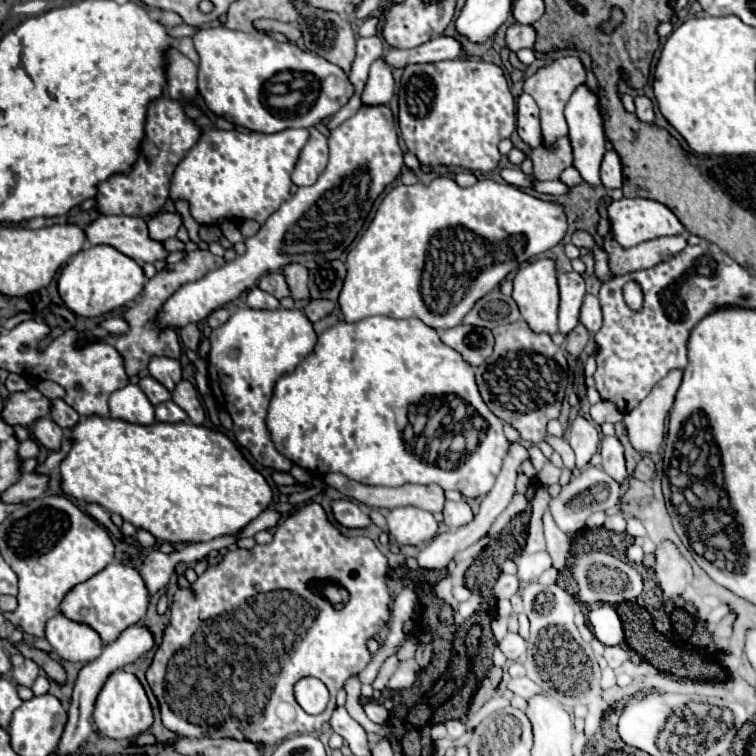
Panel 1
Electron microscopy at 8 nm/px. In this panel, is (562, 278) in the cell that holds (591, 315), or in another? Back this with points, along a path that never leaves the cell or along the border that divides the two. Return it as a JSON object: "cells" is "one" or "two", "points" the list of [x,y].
{"cells":"two","points":[[579,324],[579,313],[581,312],[581,307],[583,306],[583,299],[585,298],[586,292]]}

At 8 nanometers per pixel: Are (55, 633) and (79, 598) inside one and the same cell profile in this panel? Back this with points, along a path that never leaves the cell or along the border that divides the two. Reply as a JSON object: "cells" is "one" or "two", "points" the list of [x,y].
{"cells":"two","points":[[58,614],[71,619],[71,621],[75,621],[75,623],[91,626],[91,629],[94,629],[99,634],[104,644]]}

